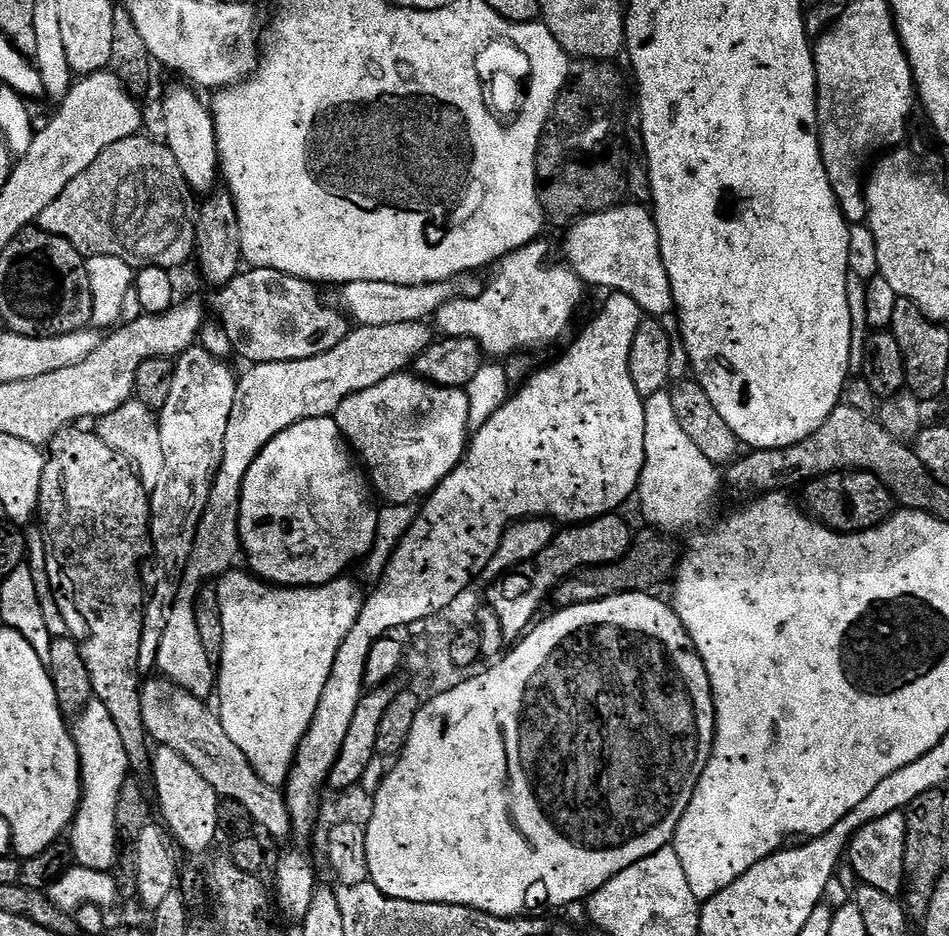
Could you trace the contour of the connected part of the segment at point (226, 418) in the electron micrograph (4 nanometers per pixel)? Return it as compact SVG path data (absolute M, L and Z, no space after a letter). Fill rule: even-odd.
M193 346L182 355L175 357L174 360L176 369L174 370L174 383L170 386L170 398L166 398L166 406L159 409L158 421L160 425L162 453L163 453L163 469L159 476L158 486L150 494L150 503L152 506L152 546L150 549L151 555L156 555L156 569L153 570L152 588L147 593L144 601L144 621L142 622L142 647L138 649L138 666L141 673L148 674L156 668L156 655L158 654L158 646L162 646L162 634L166 634L166 622L170 618L170 610L174 610L174 602L178 598L178 590L180 583L184 577L184 572L188 569L190 562L190 554L194 550L194 542L198 534L198 526L202 522L202 514L206 510L206 502L210 502L210 490L216 481L218 470L222 466L222 454L226 450L226 426L230 422L230 410L234 410L234 394L236 393L236 382L238 379L237 373L232 373L225 361L214 358L214 354L210 354L205 348Z

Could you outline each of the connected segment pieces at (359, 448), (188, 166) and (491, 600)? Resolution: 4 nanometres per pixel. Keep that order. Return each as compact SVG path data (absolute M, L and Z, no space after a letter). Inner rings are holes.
M415 374L391 376L370 390L350 394L334 414L349 449L362 464L364 459L375 495L389 505L415 505L460 465L470 443L469 418L465 389L427 384Z
M191 87L172 88L164 96L164 136L170 154L178 161L178 166L192 188L193 193L211 194L217 191L218 181L222 176L216 124L212 121L212 110L207 103L203 104Z
M620 514L599 516L597 520L587 520L584 524L574 524L557 531L556 537L550 546L546 546L546 550L542 550L542 554L530 558L525 564L517 564L499 580L491 581L487 585L486 604L498 616L505 641L519 641L533 627L537 619L536 611L543 606L547 596L549 599L555 593L561 582L583 568L618 562L630 550L633 539L634 528Z

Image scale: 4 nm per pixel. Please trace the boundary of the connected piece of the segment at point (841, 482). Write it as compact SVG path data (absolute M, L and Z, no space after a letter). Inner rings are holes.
M845 470L831 472L803 485L807 515L815 518L833 532L871 532L879 528L894 512L892 494L874 474ZM808 507L808 508L807 508Z

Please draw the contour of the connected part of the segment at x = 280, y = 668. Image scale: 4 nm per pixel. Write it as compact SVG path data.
M229 570L219 577L220 605L222 606L222 658L218 665L218 696L220 692L220 708L218 715L226 734L234 741L234 746L246 754L250 766L270 786L283 789L288 782L288 775L296 757L298 746L314 718L314 710L318 710L318 698L322 698L322 689L326 687L326 678L330 678L330 670L334 667L334 658L338 655L338 646L346 642L346 634L354 630L354 622L358 622L358 614L362 610L366 599L365 593L360 593L360 588L349 578L331 580L328 584L320 584L316 588L285 588L264 583L263 580L249 574L247 571L236 572Z

